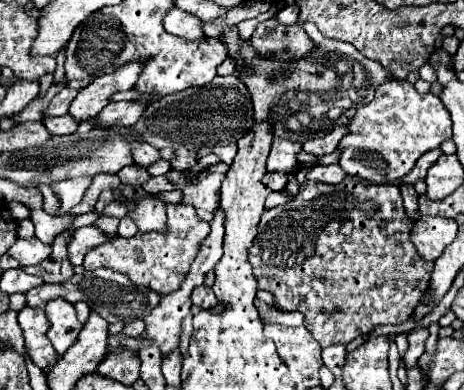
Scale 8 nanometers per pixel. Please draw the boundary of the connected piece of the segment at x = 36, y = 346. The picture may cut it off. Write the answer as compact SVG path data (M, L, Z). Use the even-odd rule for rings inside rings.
M24 307L18 313L18 323L22 327L26 351L28 351L28 357L32 359L32 363L36 367L40 367L42 371L52 369L52 365L56 365L56 361L58 361L58 355L56 355L56 351L52 349L52 343L46 337L50 323L48 323L44 311Z

